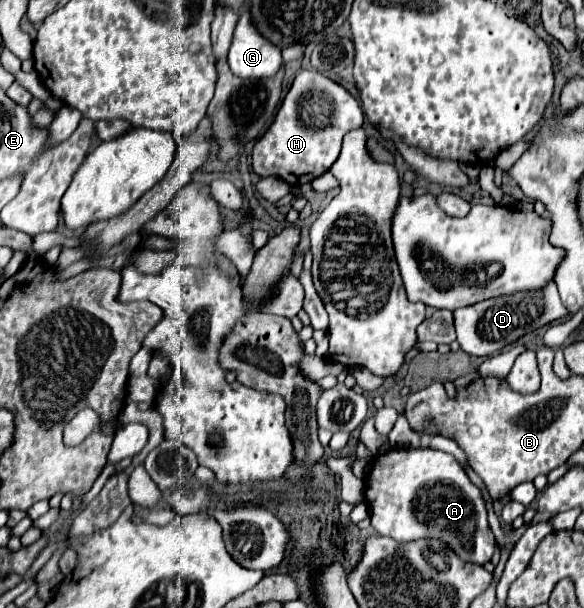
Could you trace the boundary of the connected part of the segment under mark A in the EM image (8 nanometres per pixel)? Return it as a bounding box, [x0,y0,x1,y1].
[366,447,496,565]

